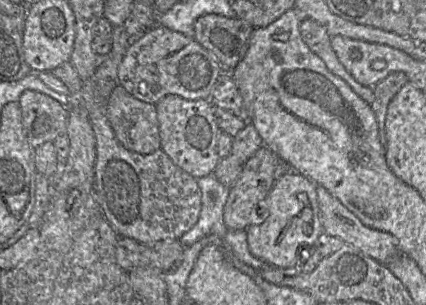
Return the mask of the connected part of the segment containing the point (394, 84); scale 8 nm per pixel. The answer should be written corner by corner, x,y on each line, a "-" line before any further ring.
398,71
389,74
385,79
378,82
374,87
374,100
371,103
371,108
375,113
378,124
379,138
381,144
386,149
386,133
385,120
388,105
396,93
408,83
408,78
405,73

